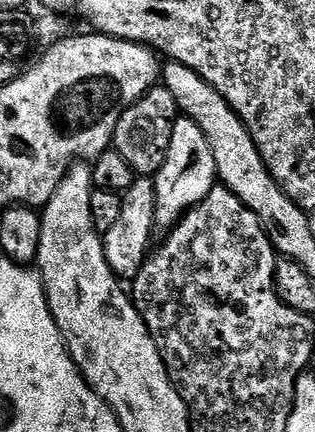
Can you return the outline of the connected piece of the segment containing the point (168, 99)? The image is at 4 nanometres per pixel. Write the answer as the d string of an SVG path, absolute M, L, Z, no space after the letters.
M166 87L150 88L128 110L124 110L120 122L116 122L113 151L118 152L138 176L157 176L164 166L164 158L172 142L172 126L178 121L179 115L176 98L172 98Z

